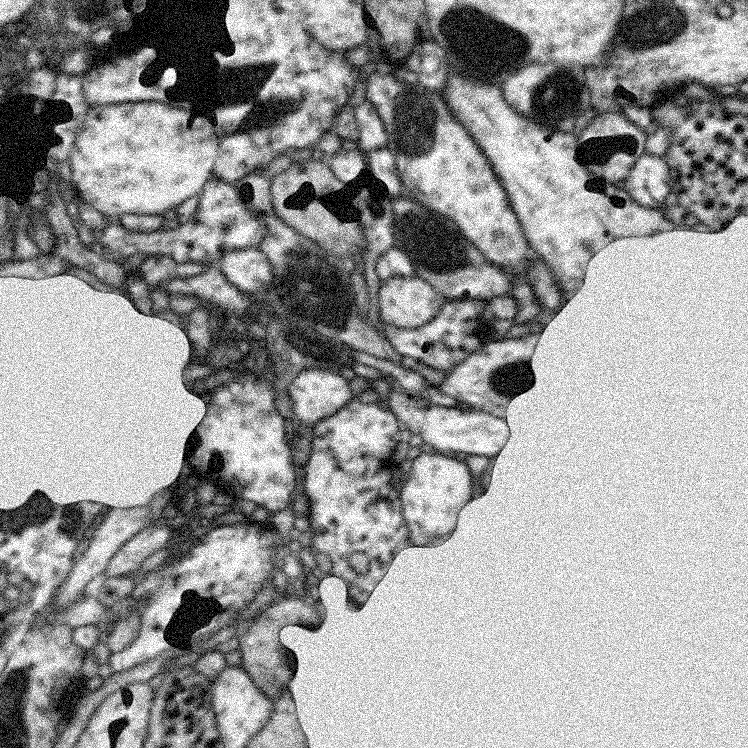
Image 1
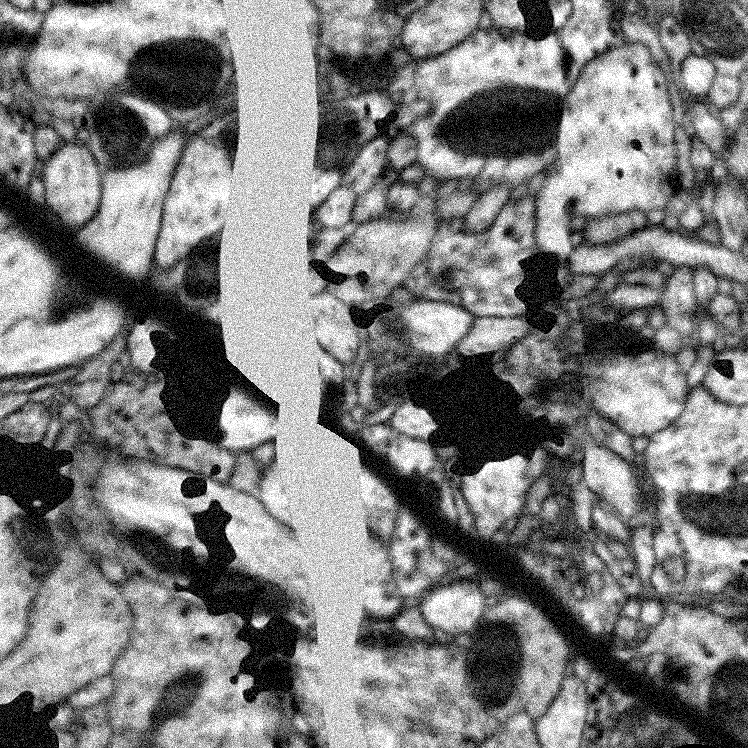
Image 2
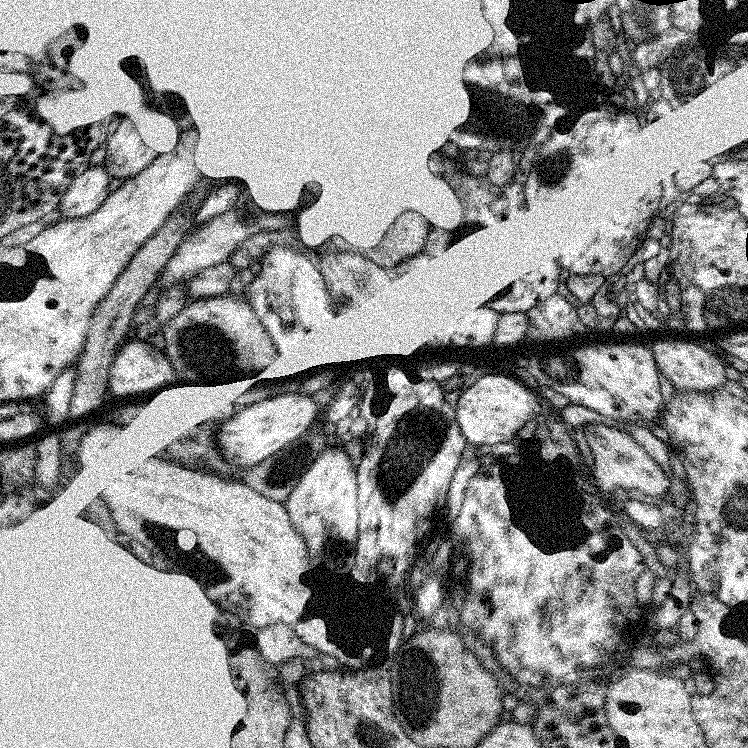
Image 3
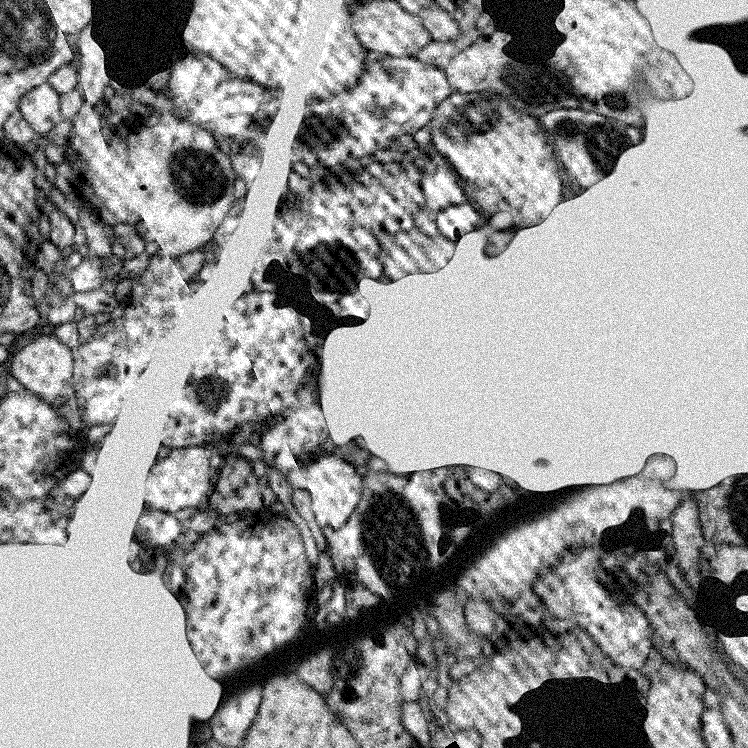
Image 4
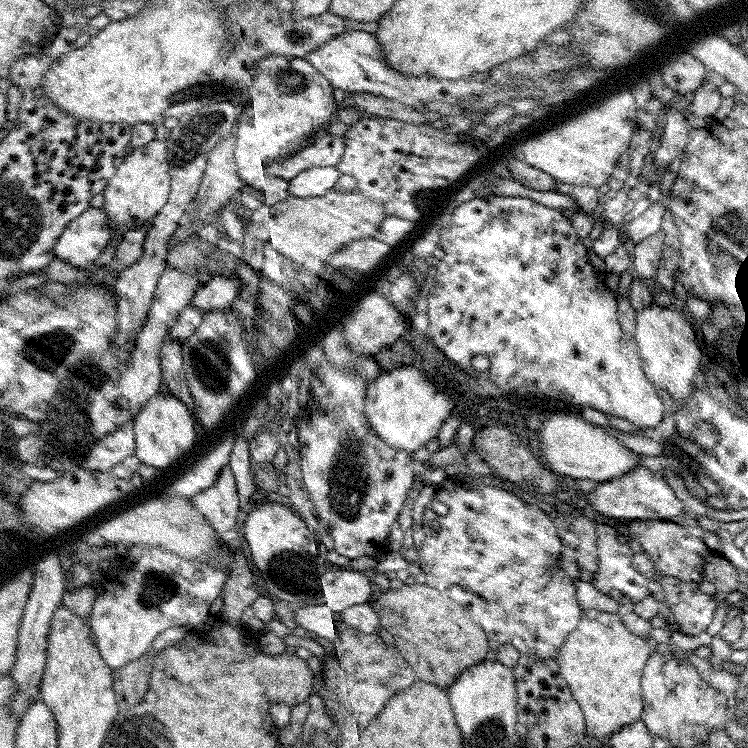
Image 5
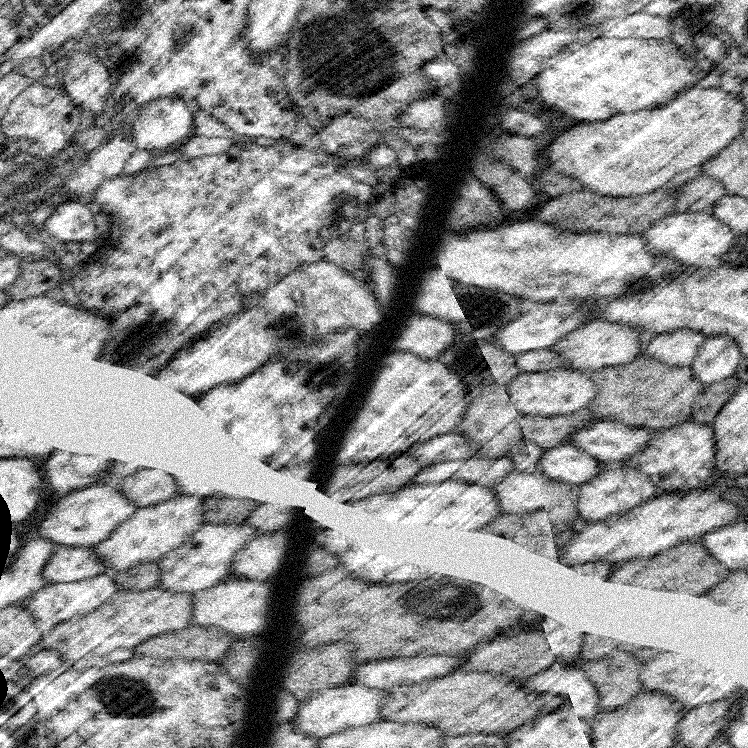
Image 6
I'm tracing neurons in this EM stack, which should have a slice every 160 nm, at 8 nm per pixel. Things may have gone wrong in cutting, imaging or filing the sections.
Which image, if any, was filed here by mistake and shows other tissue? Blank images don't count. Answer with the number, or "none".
6

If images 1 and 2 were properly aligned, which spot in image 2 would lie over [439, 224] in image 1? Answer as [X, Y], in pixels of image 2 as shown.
[214, 241]

